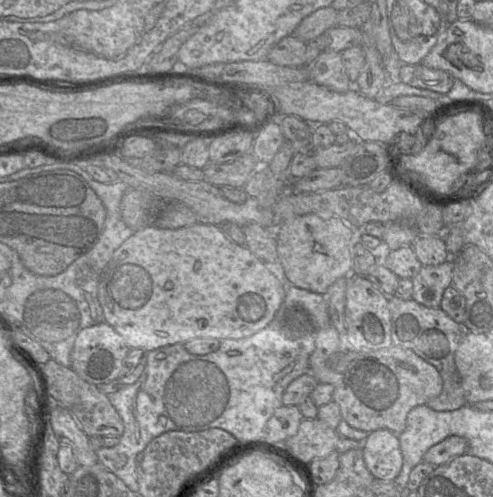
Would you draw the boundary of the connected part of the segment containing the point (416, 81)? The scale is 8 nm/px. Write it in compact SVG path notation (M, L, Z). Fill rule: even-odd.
M401 62L398 80L416 88L447 94L455 77L445 70L433 69L423 64L408 65Z

